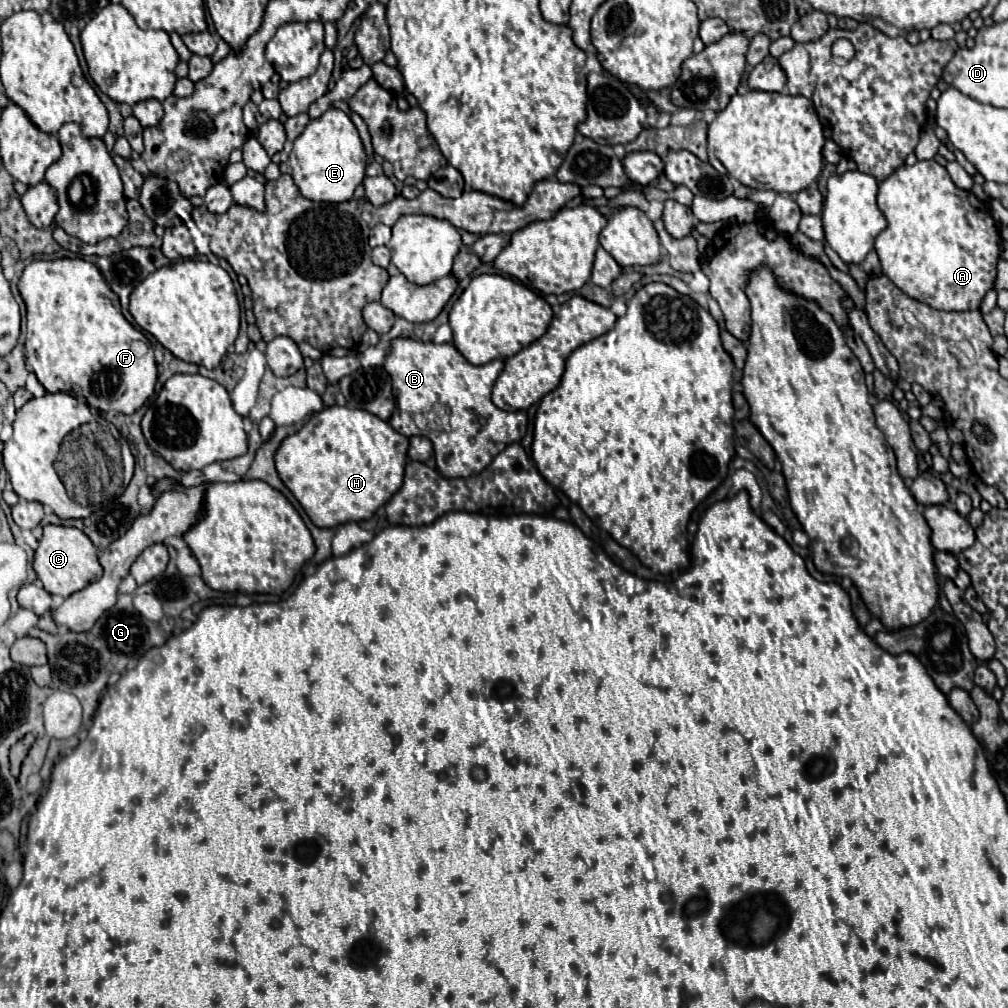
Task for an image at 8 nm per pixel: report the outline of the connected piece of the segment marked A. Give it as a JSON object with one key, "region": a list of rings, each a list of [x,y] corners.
{"region":[[[935,160],[915,162],[913,166],[897,168],[879,184],[877,204],[887,218],[887,228],[875,238],[875,250],[883,272],[907,296],[929,304],[937,310],[975,310],[987,290],[993,288],[997,262],[1003,252],[1001,226],[993,220],[991,210],[973,192],[959,190],[949,172]]]}

